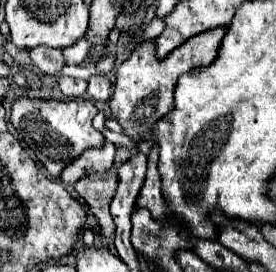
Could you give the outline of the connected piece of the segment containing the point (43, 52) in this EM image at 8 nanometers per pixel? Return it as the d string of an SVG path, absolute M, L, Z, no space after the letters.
M35 47L35 49L29 49L29 57L31 57L33 65L39 67L39 71L45 75L55 75L63 67L63 55L59 49Z

